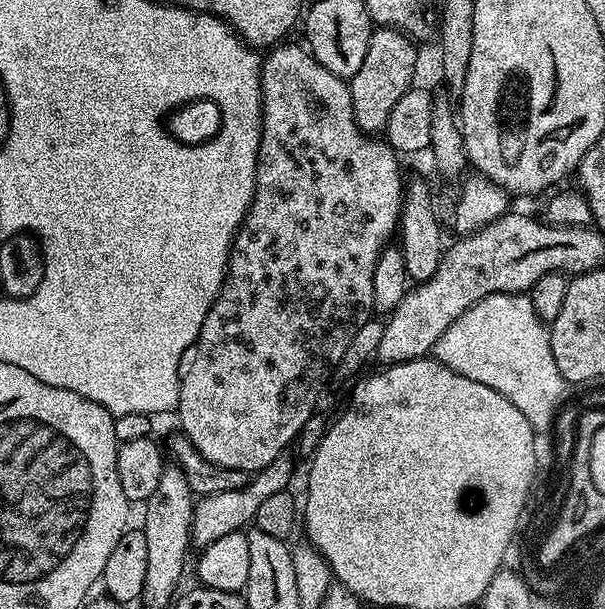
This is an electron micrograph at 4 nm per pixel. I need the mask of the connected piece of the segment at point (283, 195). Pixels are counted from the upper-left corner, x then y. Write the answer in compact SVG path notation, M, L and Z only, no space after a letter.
M280 44L275 48L269 49L263 55L262 65L260 67L260 83L262 84L262 136L260 137L260 151L258 152L259 164L256 165L256 194L252 197L252 203L248 209L248 215L244 218L240 230L236 233L236 239L232 241L232 253L228 256L228 272L224 276L224 287L220 289L220 295L214 300L214 304L210 308L210 312L206 316L206 320L202 324L202 332L196 337L196 343L190 348L186 348L186 352L180 358L180 367L178 368L178 376L180 377L180 405L178 407L178 415L180 414L179 429L190 440L190 444L194 444L194 448L198 448L198 452L207 462L213 462L215 466L222 468L234 468L235 470L246 470L255 472L266 468L266 464L270 464L274 459L281 457L285 453L284 450L296 437L300 434L300 429L304 425L311 423L314 418L312 409L316 406L316 397L320 394L320 389L324 386L324 381L335 371L336 365L342 360L342 352L346 352L346 347L349 346L350 340L354 340L354 332L358 332L358 328L362 328L362 324L369 322L373 317L374 307L374 272L376 265L380 263L380 256L384 253L388 242L393 241L394 235L398 230L400 221L400 204L402 201L402 178L400 182L400 162L397 151L393 150L388 145L387 141L378 140L379 137L369 136L365 131L361 130L354 116L354 108L352 107L352 88L345 79L334 76L334 72L330 72L326 68L322 68L322 64L318 64L318 60L313 58L311 53L303 45L288 46L289 44Z

